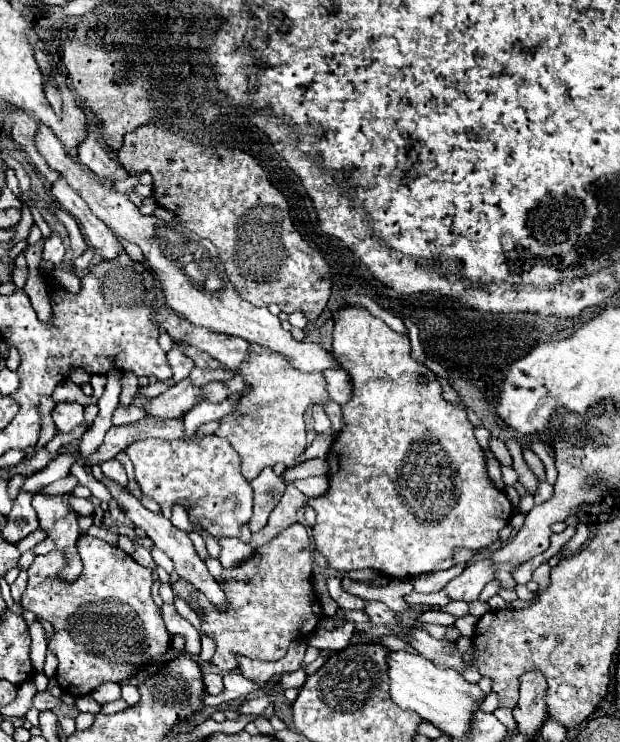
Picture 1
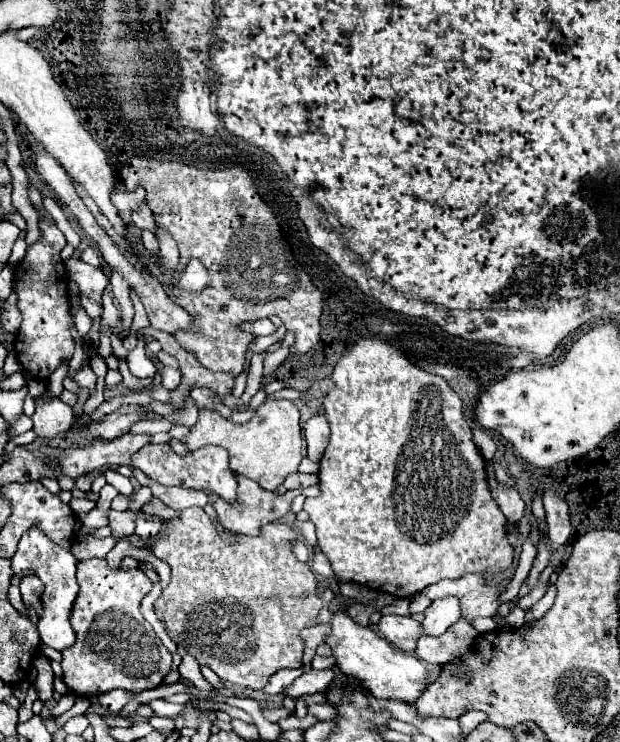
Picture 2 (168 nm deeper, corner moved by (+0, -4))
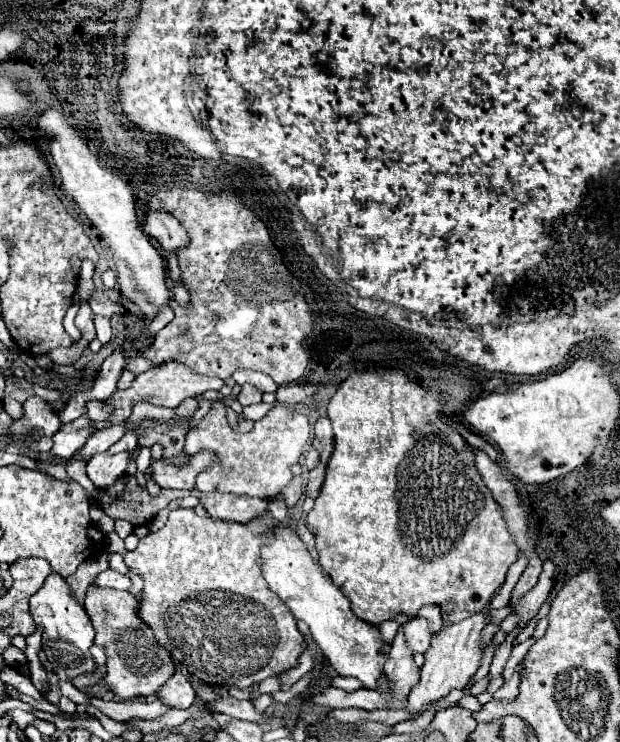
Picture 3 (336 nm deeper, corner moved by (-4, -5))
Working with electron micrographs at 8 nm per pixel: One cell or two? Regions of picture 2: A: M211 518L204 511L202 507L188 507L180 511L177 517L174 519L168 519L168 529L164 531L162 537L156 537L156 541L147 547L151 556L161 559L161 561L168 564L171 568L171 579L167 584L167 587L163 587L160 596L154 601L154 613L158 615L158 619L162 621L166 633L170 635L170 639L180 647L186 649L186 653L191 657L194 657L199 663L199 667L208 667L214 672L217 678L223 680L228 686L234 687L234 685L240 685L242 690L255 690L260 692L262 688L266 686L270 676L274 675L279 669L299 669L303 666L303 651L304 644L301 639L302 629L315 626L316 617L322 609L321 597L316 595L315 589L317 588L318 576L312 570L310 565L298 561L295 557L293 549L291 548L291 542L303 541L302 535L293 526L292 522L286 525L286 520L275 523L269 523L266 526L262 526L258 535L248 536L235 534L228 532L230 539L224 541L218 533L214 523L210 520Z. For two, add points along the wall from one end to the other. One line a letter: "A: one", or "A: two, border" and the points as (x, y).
A: one

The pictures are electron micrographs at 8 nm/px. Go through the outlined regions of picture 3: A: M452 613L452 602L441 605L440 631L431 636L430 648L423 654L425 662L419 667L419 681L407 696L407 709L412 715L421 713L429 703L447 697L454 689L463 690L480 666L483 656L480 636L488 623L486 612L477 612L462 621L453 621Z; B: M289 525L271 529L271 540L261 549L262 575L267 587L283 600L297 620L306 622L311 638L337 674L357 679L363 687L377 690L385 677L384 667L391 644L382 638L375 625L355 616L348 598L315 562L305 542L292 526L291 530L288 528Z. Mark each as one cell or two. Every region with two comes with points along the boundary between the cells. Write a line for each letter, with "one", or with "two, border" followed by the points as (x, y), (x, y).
A: one
B: one

